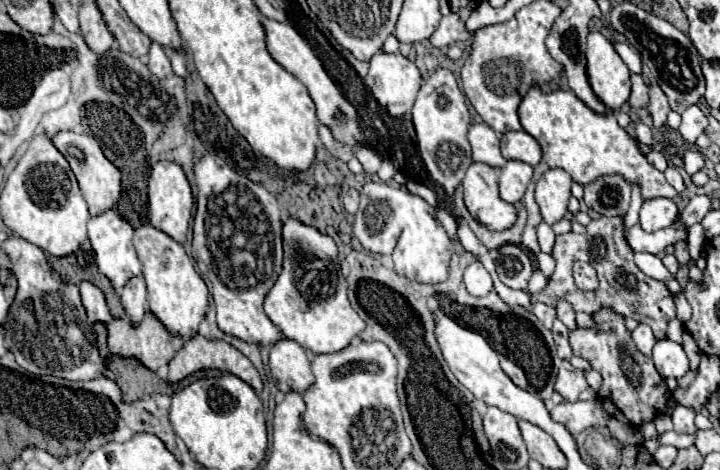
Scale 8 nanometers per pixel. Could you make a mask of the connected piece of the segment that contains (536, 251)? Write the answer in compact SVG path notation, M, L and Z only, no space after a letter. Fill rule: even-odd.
M538 86L530 88L528 94L520 102L520 122L522 122L522 128L530 136L534 136L544 150L542 160L534 168L534 176L528 184L526 194L524 194L524 206L528 210L528 224L526 224L524 234L522 234L522 246L528 248L538 258L538 268L544 276L552 276L554 258L550 254L544 254L538 246L538 240L536 240L536 226L542 222L542 216L540 216L540 208L536 206L536 200L534 200L534 186L546 170L560 166L578 184L590 184L600 176L618 174L618 176L626 178L632 186L634 184L640 186L644 200L658 198L658 196L674 198L678 194L666 182L664 174L648 164L646 156L638 150L638 142L624 128L618 126L612 110L606 114L598 114L598 112L590 110L578 96L574 96L574 92L558 90L552 94L544 94Z

